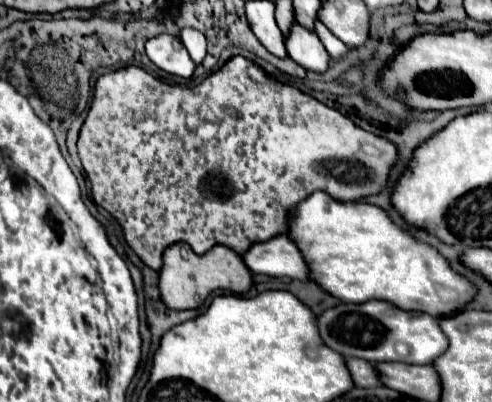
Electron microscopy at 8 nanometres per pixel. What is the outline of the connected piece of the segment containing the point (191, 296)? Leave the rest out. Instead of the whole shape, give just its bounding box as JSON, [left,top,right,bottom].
[159,242,253,310]

